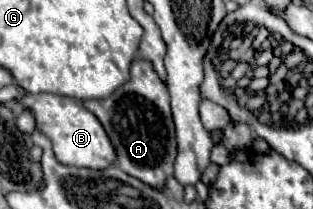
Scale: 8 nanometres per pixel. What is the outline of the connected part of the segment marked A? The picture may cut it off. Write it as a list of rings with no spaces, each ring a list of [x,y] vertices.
[[[133,60],[129,70],[129,80],[117,88],[111,96],[103,100],[83,100],[85,108],[91,110],[103,124],[105,132],[109,134],[115,150],[117,150],[117,166],[131,174],[137,180],[143,180],[151,188],[163,188],[167,180],[173,176],[173,162],[177,156],[177,142],[175,142],[175,124],[171,120],[171,98],[167,96],[167,86],[159,80],[159,76],[153,72],[151,64],[145,60]]]

